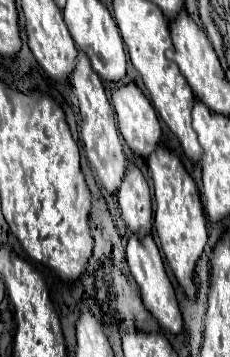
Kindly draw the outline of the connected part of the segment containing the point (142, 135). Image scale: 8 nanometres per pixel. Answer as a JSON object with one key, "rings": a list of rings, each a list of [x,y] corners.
{"rings":[[[128,83],[112,91],[112,105],[120,133],[128,147],[136,155],[148,157],[156,149],[162,135],[152,103],[144,97],[136,83]]]}

